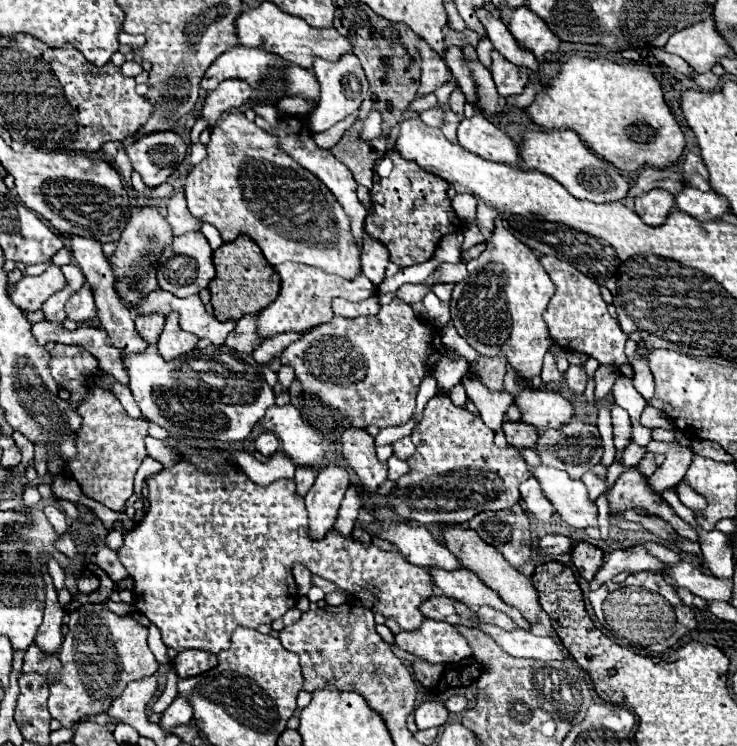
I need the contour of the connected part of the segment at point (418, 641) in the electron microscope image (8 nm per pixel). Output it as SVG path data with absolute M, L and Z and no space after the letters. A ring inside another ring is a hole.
M423 620L417 630L399 630L395 644L427 662L459 662L471 656L467 640L447 622Z

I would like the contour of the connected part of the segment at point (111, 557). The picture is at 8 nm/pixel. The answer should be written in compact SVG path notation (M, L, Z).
M101 546L99 550L97 550L97 566L115 582L115 584L119 584L125 576L127 576L127 570L123 568L123 564L119 562L119 558L117 558L117 552L115 550L111 550L111 548L107 548L107 546Z

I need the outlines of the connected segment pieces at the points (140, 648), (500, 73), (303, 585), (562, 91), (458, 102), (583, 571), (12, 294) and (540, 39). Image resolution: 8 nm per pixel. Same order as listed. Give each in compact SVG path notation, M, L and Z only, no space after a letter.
M85 604L69 614L69 634L61 644L59 660L63 670L59 680L49 686L49 712L63 726L105 712L127 682L153 676L159 666L147 646L147 628L131 616L109 612L105 604Z
M497 50L491 52L491 68L489 70L493 74L495 86L499 88L501 96L521 94L525 84L527 84L527 80L529 80L529 70L527 68L511 64Z
M293 564L293 576L295 576L295 582L297 582L297 588L299 588L299 594L305 596L311 588L311 572L303 566L303 564Z
M571 56L567 62L561 62L561 68L553 82L535 94L535 102L525 108L525 112L535 124L549 130L567 128L577 132L593 154L601 156L603 160L625 172L635 172L641 166L665 168L679 160L685 148L683 132L663 100L659 82L651 72L633 64L617 64L605 58Z
M455 90L455 92L451 94L451 98L449 98L449 106L451 106L451 110L453 110L457 116L463 116L463 104L465 104L463 92L461 92L461 90Z
M583 540L581 542L575 542L575 546L571 550L571 560L577 566L579 574L587 582L591 582L593 576L595 576L595 572L599 570L601 556L603 556L603 550L601 548L597 548L597 546L589 544L589 542L583 542Z
M49 266L41 276L23 276L7 288L9 298L23 310L41 310L43 302L65 286L65 276L59 266Z
M527 6L513 10L507 28L511 28L517 44L533 52L537 58L541 58L545 52L555 52L559 48L559 38L547 28L543 20L531 14Z

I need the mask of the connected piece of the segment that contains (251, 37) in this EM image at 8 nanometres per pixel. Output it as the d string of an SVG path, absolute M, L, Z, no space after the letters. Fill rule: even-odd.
M263 2L259 8L241 12L235 20L235 32L243 46L253 46L253 48L263 48L267 52L275 52L301 68L311 68L315 56L321 56L325 60L337 60L343 52L351 50L349 40L341 36L335 28L327 28L327 30L311 28L305 20L281 12L271 2Z

